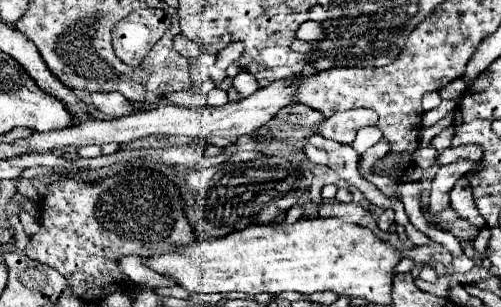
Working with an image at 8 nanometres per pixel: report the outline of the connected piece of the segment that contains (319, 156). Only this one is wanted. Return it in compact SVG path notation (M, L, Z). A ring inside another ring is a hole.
M312 133L304 141L304 153L317 165L336 169L348 185L358 187L364 195L370 195L372 183L368 183L358 170L360 156L350 145L335 145L335 141L325 139L320 133Z

